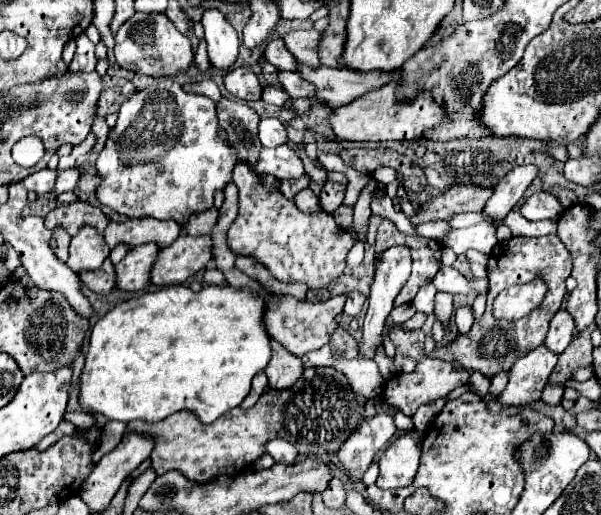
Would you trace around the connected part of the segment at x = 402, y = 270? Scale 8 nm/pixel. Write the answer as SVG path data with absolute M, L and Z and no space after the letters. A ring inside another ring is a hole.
M405 245L392 246L382 253L382 261L376 269L374 283L372 283L372 289L370 289L370 297L368 297L370 305L368 305L368 311L366 311L366 317L364 317L364 325L362 325L362 341L358 343L358 357L374 359L378 347L382 345L382 329L384 329L386 317L390 315L390 311L394 307L392 301L394 301L396 293L400 291L400 287L410 277L410 265L412 265L412 255Z

